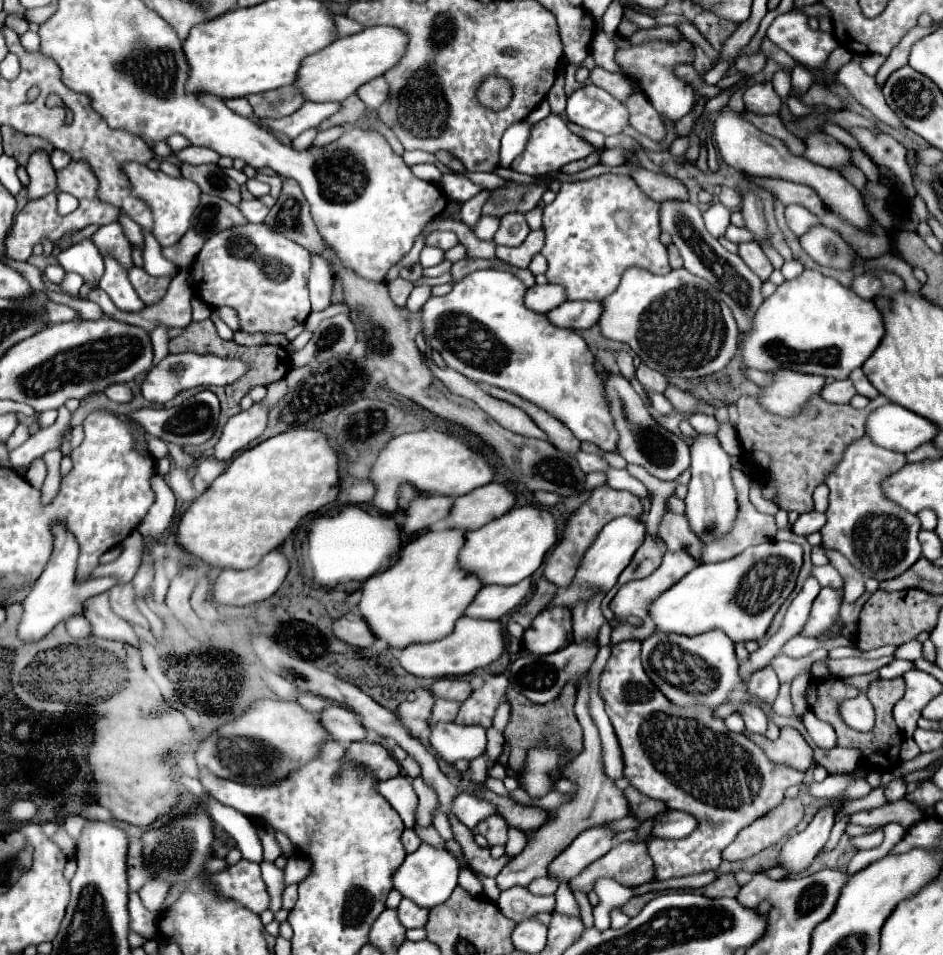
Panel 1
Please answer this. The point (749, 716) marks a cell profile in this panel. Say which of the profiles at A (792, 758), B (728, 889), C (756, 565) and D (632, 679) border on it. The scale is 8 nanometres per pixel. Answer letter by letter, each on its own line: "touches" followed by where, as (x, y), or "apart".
A: touches (755, 733)
B: apart
C: touches (700, 632)
D: touches (661, 691)

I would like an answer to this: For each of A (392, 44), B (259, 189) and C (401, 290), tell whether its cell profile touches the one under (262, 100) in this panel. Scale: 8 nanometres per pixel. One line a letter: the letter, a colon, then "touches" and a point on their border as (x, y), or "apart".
A: touches (301, 91)
B: apart
C: apart

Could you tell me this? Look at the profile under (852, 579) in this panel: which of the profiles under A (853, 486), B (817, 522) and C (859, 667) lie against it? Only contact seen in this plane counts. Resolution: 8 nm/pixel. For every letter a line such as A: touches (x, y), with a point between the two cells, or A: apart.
A: touches (847, 560)
B: apart
C: apart

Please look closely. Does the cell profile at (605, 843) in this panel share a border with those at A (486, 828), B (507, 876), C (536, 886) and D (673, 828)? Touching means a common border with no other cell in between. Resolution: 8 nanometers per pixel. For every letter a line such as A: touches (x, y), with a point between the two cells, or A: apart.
A: apart
B: touches (571, 842)
C: touches (552, 878)
D: apart

